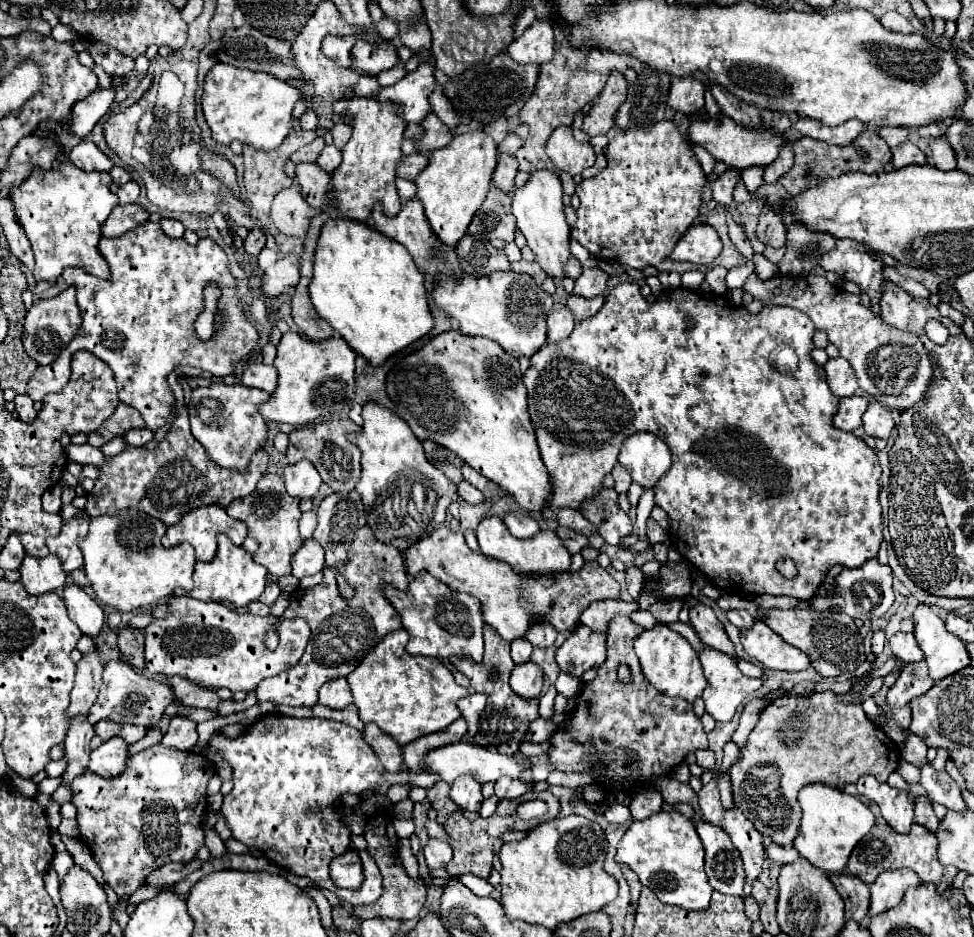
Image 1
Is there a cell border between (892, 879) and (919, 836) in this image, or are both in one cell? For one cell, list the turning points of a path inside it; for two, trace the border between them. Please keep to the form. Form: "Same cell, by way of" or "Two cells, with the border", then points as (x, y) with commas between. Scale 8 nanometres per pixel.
Two cells, with the border (870, 885), (875, 882), (880, 873), (887, 870), (900, 870), (906, 867), (911, 868), (922, 880), (922, 883)

